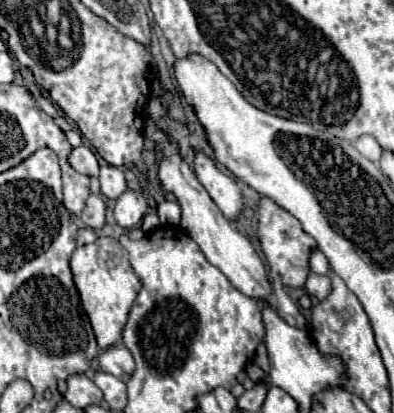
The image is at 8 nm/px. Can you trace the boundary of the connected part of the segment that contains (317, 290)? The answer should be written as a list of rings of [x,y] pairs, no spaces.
[[[310,274],[304,288],[306,288],[306,292],[308,292],[314,300],[324,300],[324,298],[332,292],[332,282],[330,282],[330,276]]]

